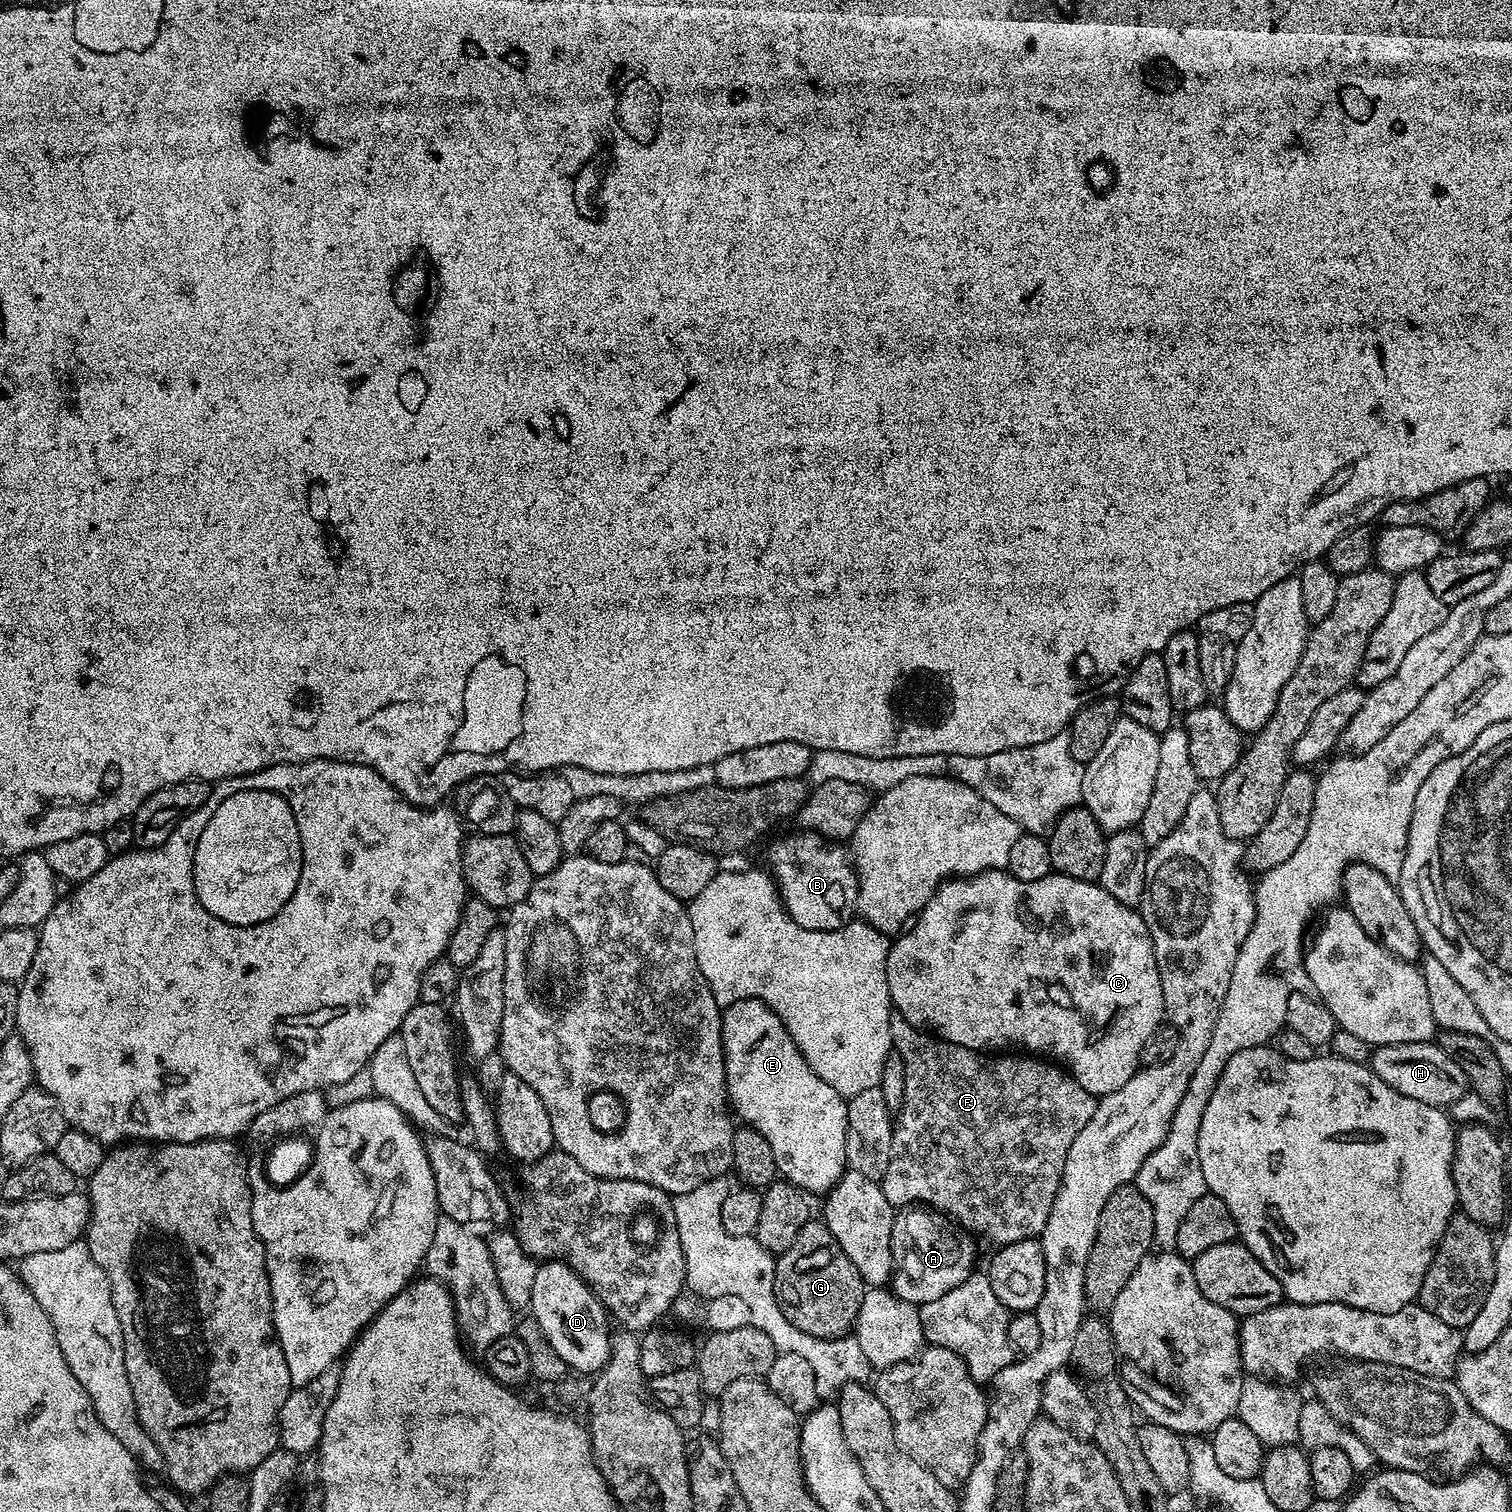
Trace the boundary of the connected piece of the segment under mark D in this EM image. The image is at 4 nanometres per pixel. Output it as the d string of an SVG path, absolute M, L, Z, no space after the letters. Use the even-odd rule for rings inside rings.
M555 1259L537 1267L530 1316L542 1326L546 1338L550 1338L550 1346L558 1350L558 1358L562 1358L571 1371L595 1374L608 1361L613 1337L613 1333L608 1332L609 1313L596 1293L568 1263Z

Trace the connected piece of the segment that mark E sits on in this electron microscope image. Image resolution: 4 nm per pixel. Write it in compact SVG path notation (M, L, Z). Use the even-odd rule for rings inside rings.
M739 1000L729 1004L720 1021L728 1098L735 1115L770 1142L777 1173L783 1179L809 1194L826 1194L848 1168L845 1097L810 1070L782 1018L762 1001Z

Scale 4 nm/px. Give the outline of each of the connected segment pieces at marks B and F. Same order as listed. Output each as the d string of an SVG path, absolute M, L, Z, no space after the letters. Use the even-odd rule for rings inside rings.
M795 831L768 848L767 867L776 881L780 901L798 926L819 932L838 930L857 915L858 882L849 853L835 843L826 842L817 832Z
M898 1014L893 1015L890 1022L890 1030L892 1031L892 1047L894 1051L902 1058L902 1066L906 1070L906 1094L902 1106L898 1109L894 1116L894 1127L892 1129L892 1145L890 1146L890 1166L886 1166L886 1174L878 1181L880 1189L886 1194L886 1198L894 1206L927 1206L941 1214L947 1214L961 1229L967 1230L969 1233L975 1234L977 1237L985 1236L992 1243L992 1246L1003 1246L1005 1244L1013 1244L1014 1242L1022 1242L1039 1237L1040 1232L1046 1226L1046 1220L1050 1218L1050 1210L1054 1206L1054 1198L1058 1194L1058 1186L1062 1182L1062 1170L1066 1166L1066 1154L1070 1150L1070 1146L1074 1143L1074 1138L1078 1138L1078 1134L1082 1131L1082 1126L1086 1126L1086 1122L1090 1122L1090 1117L1094 1115L1096 1109L1097 1097L1092 1096L1086 1090L1082 1090L1082 1086L1071 1074L1063 1067L1055 1068L1052 1064L1043 1064L1043 1059L1032 1058L1032 1061L1019 1060L1016 1056L1008 1056L1012 1054L1000 1054L997 1060L988 1060L987 1055L971 1052L966 1046L958 1046L952 1044L949 1040L945 1040L936 1034L929 1034L924 1028L916 1028L910 1022L906 1022ZM1032 1080L1032 1088L1024 1088Z

